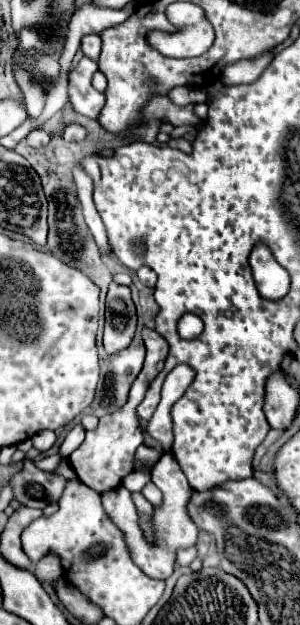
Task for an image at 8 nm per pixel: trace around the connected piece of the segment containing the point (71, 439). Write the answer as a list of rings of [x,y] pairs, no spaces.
[[[78,423],[64,439],[64,443],[60,445],[60,455],[62,457],[70,457],[70,453],[84,441],[84,427]]]

